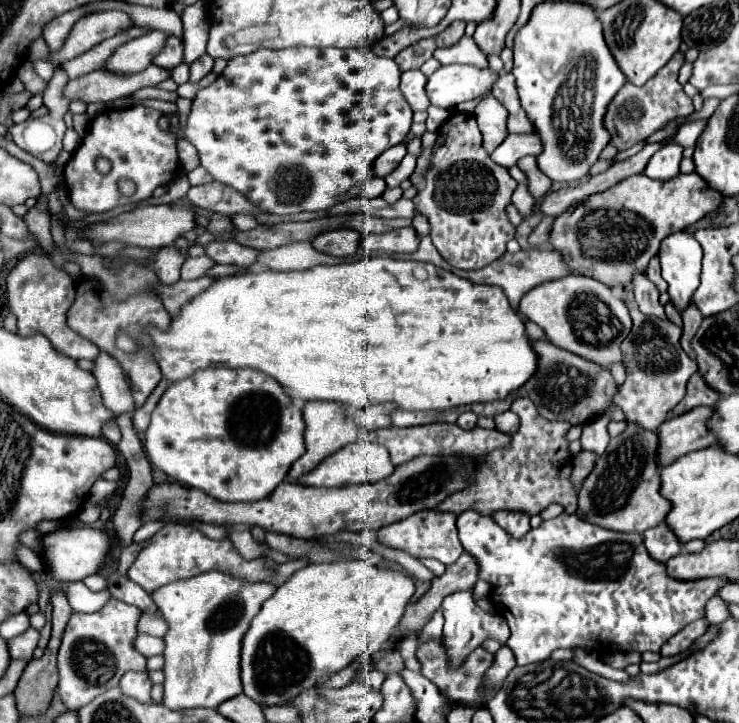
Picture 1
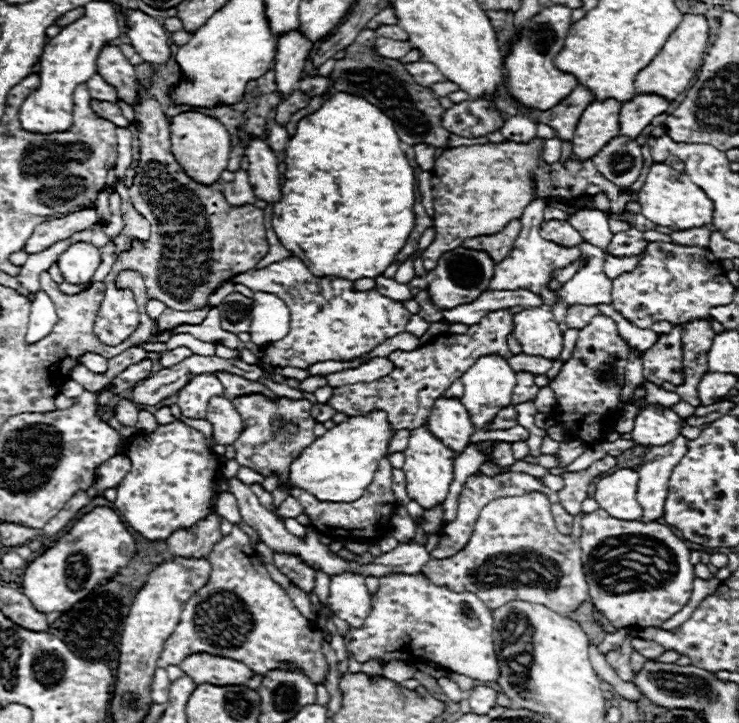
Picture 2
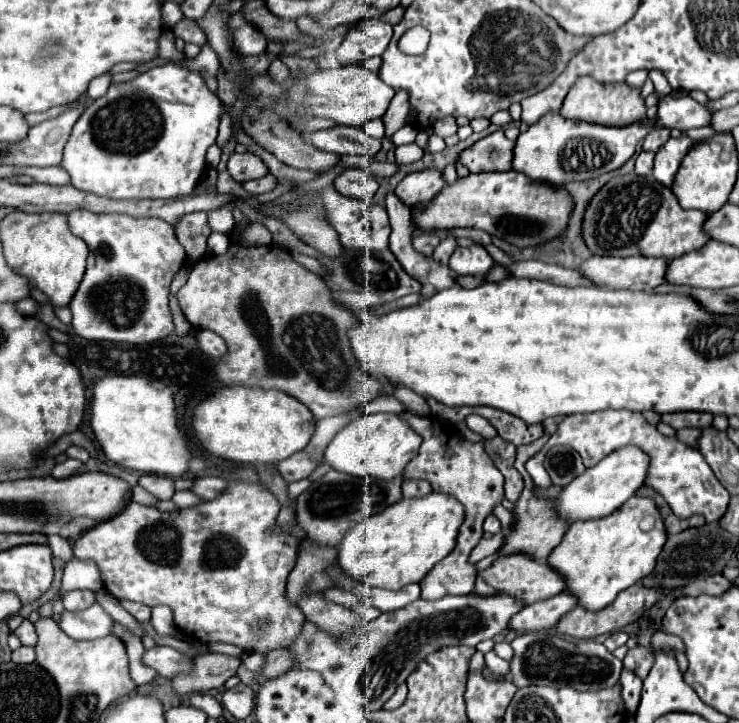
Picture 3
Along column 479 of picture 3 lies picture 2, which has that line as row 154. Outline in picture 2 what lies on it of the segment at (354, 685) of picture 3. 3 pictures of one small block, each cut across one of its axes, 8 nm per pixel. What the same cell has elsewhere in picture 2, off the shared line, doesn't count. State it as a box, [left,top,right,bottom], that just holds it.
[592,134,644,186]

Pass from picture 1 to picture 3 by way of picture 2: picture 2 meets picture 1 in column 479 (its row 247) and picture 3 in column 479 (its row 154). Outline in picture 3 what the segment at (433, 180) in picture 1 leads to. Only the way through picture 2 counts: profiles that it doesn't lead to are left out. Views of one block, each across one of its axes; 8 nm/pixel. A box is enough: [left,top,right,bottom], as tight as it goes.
[458,130,514,174]

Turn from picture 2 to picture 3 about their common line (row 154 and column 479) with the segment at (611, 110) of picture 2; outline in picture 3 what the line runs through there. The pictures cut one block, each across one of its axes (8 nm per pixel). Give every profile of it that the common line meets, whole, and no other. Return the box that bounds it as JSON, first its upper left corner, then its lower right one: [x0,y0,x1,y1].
[476,554,564,604]

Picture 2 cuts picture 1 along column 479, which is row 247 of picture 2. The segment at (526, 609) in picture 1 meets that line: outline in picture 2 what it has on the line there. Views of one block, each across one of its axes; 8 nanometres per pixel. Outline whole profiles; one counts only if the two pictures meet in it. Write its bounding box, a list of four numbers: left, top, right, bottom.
[488,199,580,306]

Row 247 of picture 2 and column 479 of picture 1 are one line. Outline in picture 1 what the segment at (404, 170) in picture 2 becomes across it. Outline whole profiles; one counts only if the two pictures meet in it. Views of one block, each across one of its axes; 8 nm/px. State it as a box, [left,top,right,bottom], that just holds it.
[148,258,536,410]

